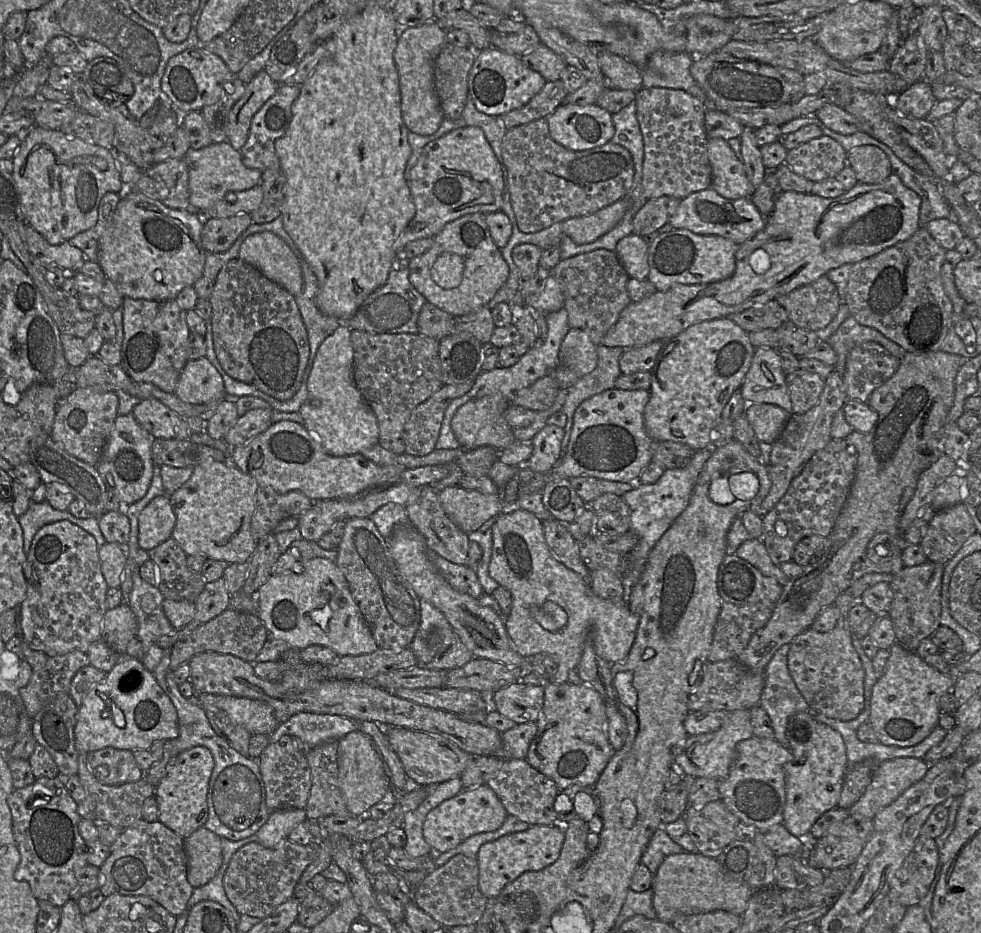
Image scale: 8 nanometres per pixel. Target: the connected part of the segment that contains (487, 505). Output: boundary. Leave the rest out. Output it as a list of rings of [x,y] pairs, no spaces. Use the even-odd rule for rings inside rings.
[[[449,486],[439,491],[438,498],[447,516],[465,533],[478,530],[493,516],[520,508],[518,500],[505,504],[504,490],[499,495],[489,495],[460,486]]]

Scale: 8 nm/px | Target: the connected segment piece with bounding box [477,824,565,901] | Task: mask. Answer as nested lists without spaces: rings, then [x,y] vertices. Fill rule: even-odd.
[[[538,824],[482,844],[477,853],[481,892],[492,901],[500,895],[507,884],[523,873],[539,871],[553,864],[560,856],[564,839],[564,825]]]

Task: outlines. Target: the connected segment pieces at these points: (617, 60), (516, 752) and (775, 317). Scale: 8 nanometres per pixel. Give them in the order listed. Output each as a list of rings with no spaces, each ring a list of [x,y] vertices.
[[[608,51],[597,55],[606,86],[634,92],[643,87],[642,68]]]
[[[535,722],[517,723],[513,728],[501,733],[502,746],[496,755],[503,759],[526,758],[529,745],[536,733]]]
[[[775,299],[726,317],[746,332],[777,329],[789,321],[786,310]]]

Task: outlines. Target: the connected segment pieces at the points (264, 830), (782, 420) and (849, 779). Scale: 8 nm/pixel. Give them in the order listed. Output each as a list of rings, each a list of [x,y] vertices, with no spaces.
[[[302,808],[274,810],[257,831],[257,842],[266,848],[276,848],[288,838],[289,833],[298,824],[306,821],[306,819],[306,811]]]
[[[748,403],[744,410],[757,439],[768,444],[778,439],[791,414],[769,403]]]
[[[873,759],[852,764],[846,768],[838,807],[849,809],[864,794],[879,764]]]

